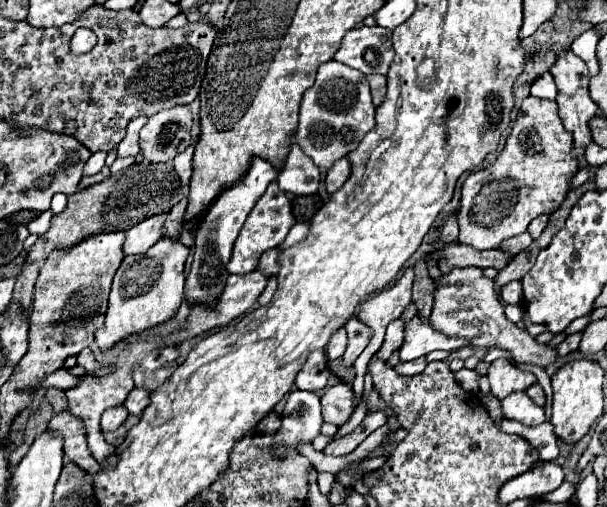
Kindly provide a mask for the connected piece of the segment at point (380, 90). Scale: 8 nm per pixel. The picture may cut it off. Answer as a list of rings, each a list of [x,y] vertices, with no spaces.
[[[369,74],[367,76],[367,82],[369,82],[369,88],[371,88],[371,98],[373,98],[373,104],[379,106],[383,96],[385,96],[385,76],[379,76],[379,74]]]

